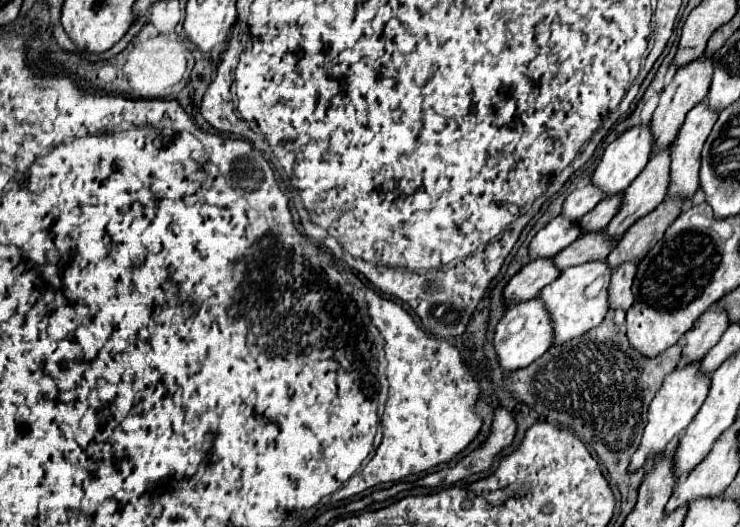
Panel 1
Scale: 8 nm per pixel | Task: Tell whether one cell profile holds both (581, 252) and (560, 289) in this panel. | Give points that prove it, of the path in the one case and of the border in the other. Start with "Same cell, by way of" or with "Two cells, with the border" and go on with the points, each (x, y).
Two cells, with the border (561, 272), (566, 271), (566, 269), (569, 269), (570, 267), (582, 265), (582, 263), (589, 263), (590, 261), (597, 260), (605, 260)

